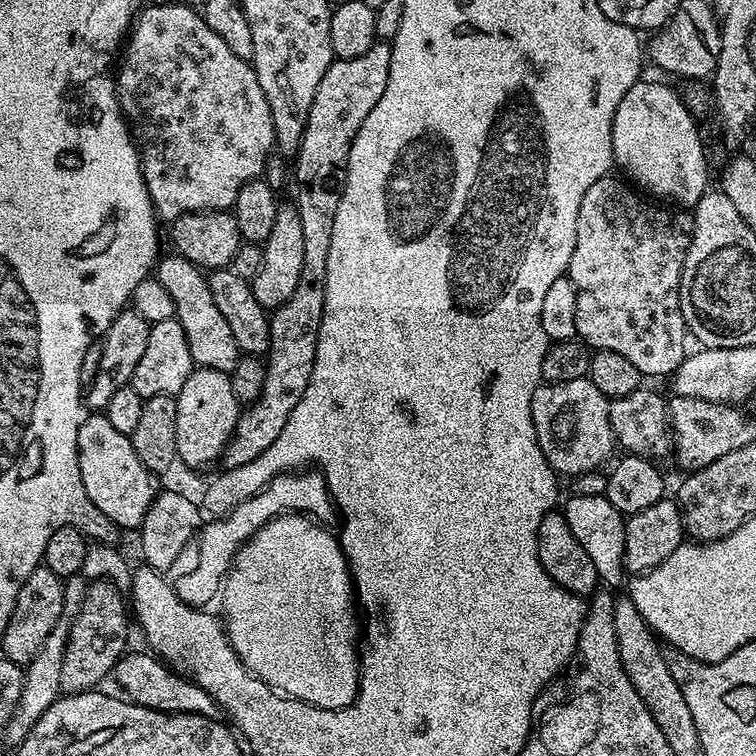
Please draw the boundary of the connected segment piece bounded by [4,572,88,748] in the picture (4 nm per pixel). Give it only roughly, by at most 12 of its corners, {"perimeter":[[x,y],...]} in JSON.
{"perimeter":[[87,578],[65,579],[63,618],[25,667],[19,708],[4,726],[19,747],[61,695],[62,662]]}

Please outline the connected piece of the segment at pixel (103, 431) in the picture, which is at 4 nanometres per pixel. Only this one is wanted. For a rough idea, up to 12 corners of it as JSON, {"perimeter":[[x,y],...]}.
{"perimeter":[[107,415],[78,430],[82,486],[118,528],[139,529],[157,477]]}

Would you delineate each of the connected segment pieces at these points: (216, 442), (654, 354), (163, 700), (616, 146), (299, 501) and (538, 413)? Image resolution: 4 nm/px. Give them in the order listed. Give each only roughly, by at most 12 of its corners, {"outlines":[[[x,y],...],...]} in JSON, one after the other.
{"outlines":[[[193,367],[178,406],[188,468],[223,457],[242,405],[232,377]],[[609,174],[582,194],[576,336],[641,377],[686,357],[693,213]],[[129,651],[114,681],[134,704],[213,718],[209,692],[151,651]],[[637,80],[612,158],[645,193],[696,205],[708,156],[679,91]],[[323,472],[274,477],[198,533],[196,565],[174,580],[192,608],[221,595],[232,563],[262,526],[338,509]],[[587,378],[541,383],[538,446],[575,478],[613,459],[609,397]]]}

